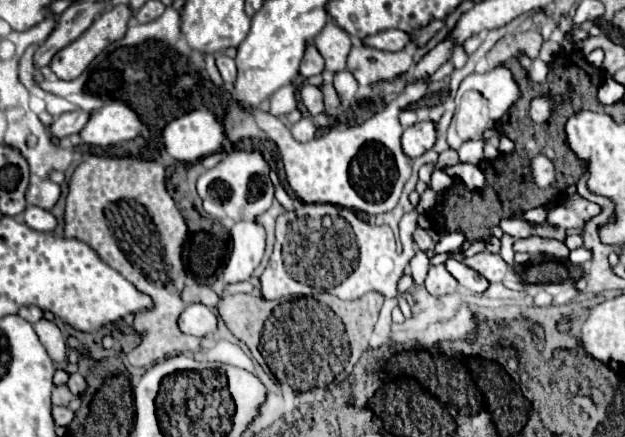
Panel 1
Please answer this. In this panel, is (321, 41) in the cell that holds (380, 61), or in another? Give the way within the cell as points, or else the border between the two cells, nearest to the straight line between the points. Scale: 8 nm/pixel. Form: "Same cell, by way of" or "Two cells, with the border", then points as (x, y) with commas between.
Two cells, with the border (346, 69), (348, 55), (354, 43)

